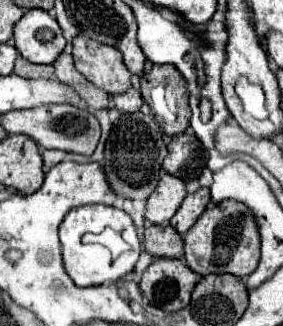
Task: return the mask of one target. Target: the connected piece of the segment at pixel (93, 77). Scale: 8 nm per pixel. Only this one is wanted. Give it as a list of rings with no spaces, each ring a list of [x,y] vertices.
[[[77,34],[73,38],[73,60],[85,78],[109,94],[121,94],[131,88],[131,72],[125,68],[117,48]]]

